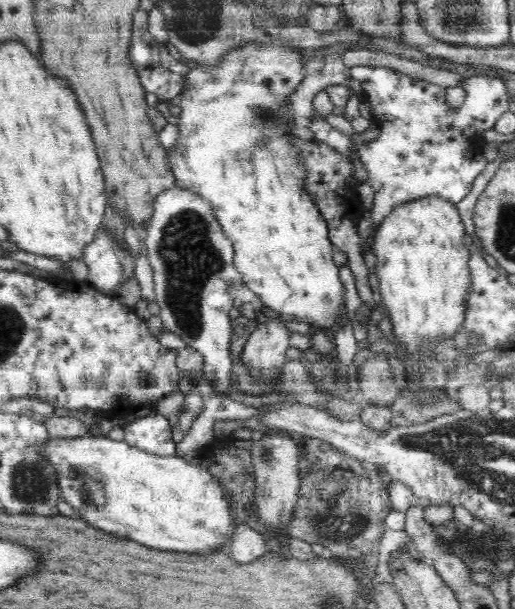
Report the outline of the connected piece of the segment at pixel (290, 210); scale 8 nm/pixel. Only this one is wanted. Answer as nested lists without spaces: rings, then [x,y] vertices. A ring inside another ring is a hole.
[[[251,39],[250,42],[231,48],[231,52],[227,56],[223,56],[223,60],[217,66],[211,66],[211,68],[199,66],[197,70],[191,69],[191,72],[187,74],[187,86],[182,86],[183,102],[181,102],[181,108],[183,110],[181,110],[181,120],[179,120],[177,142],[173,148],[166,151],[167,169],[174,175],[174,186],[197,193],[197,196],[201,197],[202,200],[209,202],[210,208],[213,209],[213,216],[233,244],[234,265],[241,273],[243,284],[258,296],[258,303],[279,312],[281,315],[303,318],[307,324],[324,330],[331,328],[331,326],[337,326],[337,324],[338,326],[343,324],[339,318],[341,318],[341,310],[345,306],[343,303],[345,302],[345,288],[339,277],[339,267],[335,265],[332,259],[334,251],[328,236],[328,223],[321,216],[320,209],[313,199],[313,194],[305,187],[310,172],[300,148],[296,148],[296,144],[294,144],[294,148],[291,148],[289,140],[295,138],[293,132],[285,130],[285,128],[261,126],[261,118],[269,118],[269,112],[277,114],[275,110],[279,110],[279,106],[291,98],[291,94],[295,92],[295,88],[303,82],[305,77],[306,72],[303,72],[303,60],[301,60],[299,50],[291,50],[291,46],[285,45],[281,39],[273,39],[268,43],[263,43],[259,39]]]

